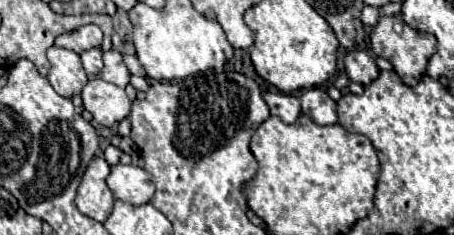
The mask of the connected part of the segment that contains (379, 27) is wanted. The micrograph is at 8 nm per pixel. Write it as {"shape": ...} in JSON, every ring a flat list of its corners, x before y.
{"shape":[[379,16,375,28,369,34,369,40,371,40,371,50,375,52,375,56,389,60,393,64,393,70,399,74,399,78,407,86,415,86,419,82,419,78,425,74,427,60,435,52,435,44,437,44,437,40,431,34,427,34,427,32,421,34,421,32,409,28,399,16]]}

